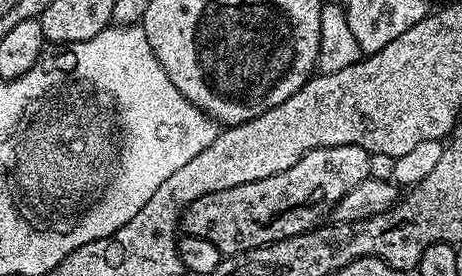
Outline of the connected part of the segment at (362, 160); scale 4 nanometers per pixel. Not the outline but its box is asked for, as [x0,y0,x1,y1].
[181,145,371,255]

